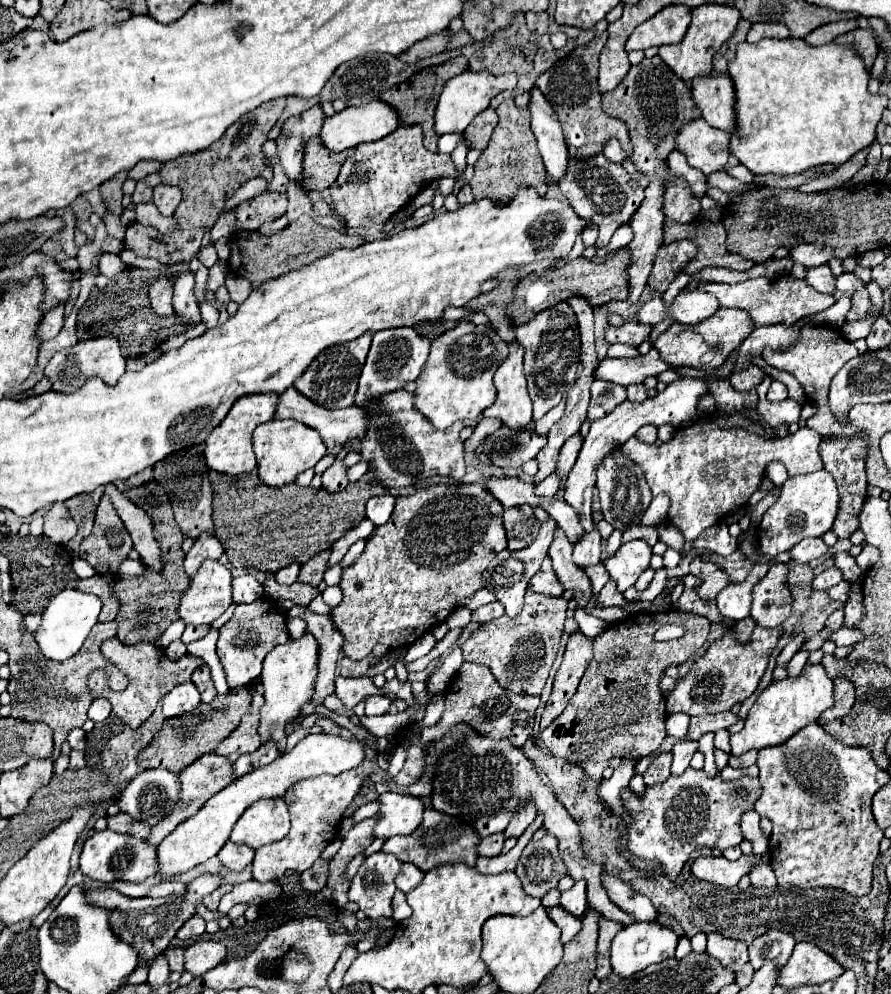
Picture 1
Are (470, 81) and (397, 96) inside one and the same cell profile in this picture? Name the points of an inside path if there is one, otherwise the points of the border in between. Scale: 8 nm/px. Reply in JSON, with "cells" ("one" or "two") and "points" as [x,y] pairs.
{"cells":"two","points":[[440,137],[434,129],[434,113],[443,86],[451,78],[462,74],[468,69]]}

